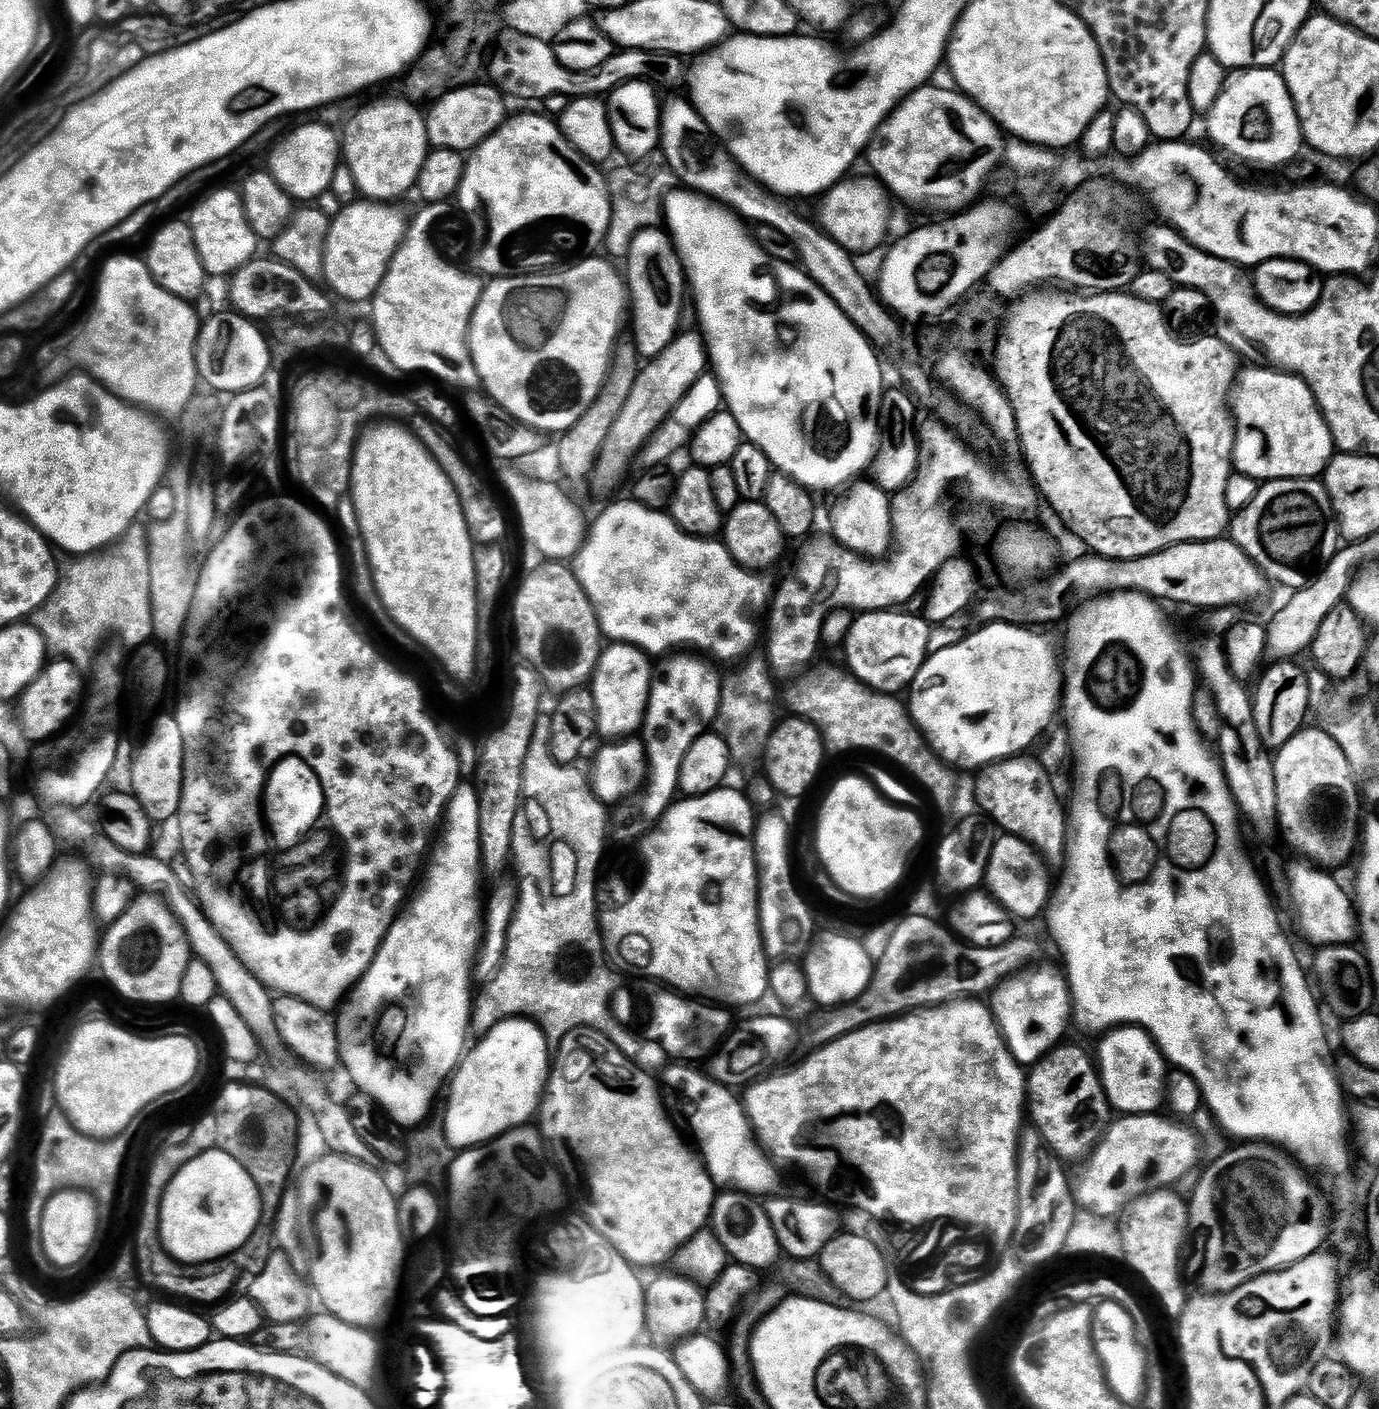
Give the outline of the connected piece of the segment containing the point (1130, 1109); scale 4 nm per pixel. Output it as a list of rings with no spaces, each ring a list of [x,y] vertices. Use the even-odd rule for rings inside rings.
[[[1120,1026],[1109,1031],[1103,1037],[1098,1055],[1098,1071],[1100,1081],[1104,1083],[1104,1093],[1108,1095],[1108,1103],[1117,1113],[1129,1116],[1146,1116],[1157,1111],[1156,1108],[1166,1100],[1166,1085],[1170,1079],[1170,1068],[1160,1051],[1160,1045],[1139,1026]]]

